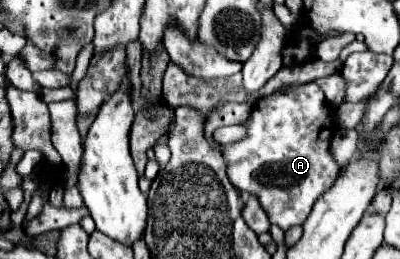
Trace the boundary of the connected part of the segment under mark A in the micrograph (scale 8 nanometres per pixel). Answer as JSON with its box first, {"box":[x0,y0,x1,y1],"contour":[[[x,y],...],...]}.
{"box":[225,83,339,229],"contour":[[[315,83],[289,89],[289,93],[271,93],[261,97],[245,121],[247,139],[225,145],[229,163],[227,175],[243,193],[255,193],[269,215],[269,221],[281,229],[303,225],[313,203],[333,185],[339,165],[331,155],[335,135],[335,113],[323,91]]]}

